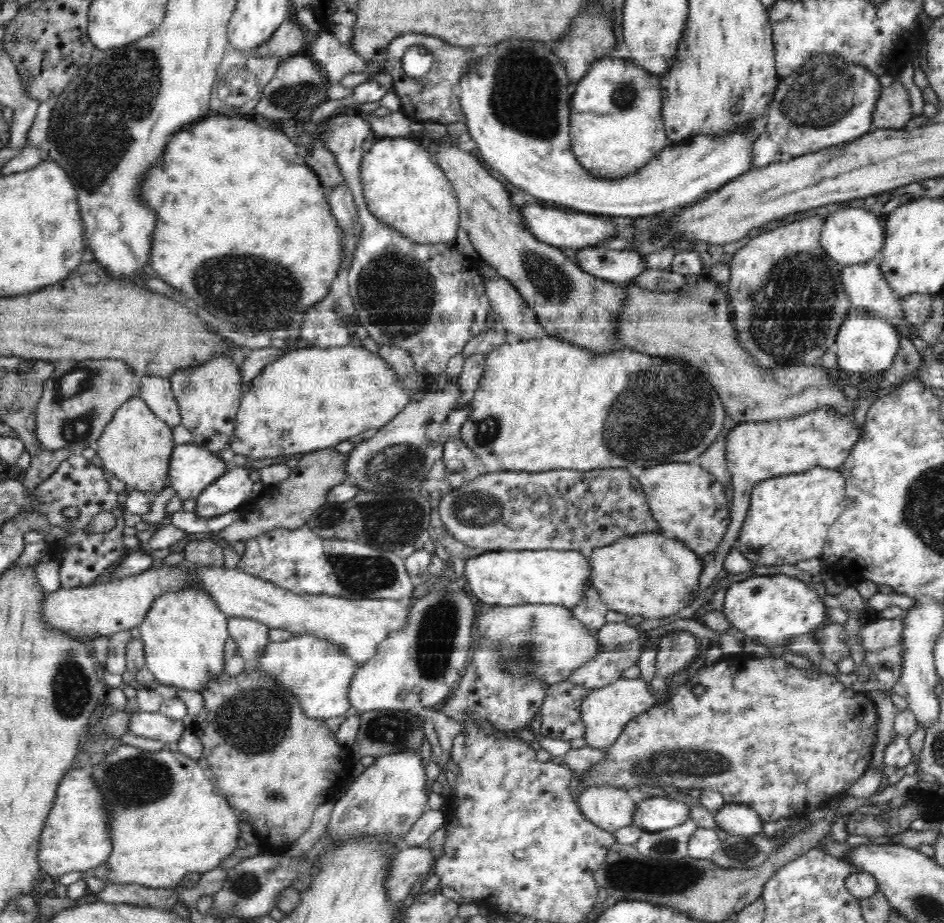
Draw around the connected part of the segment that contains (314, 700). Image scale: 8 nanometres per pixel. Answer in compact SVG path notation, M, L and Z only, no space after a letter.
M306 634L295 635L285 642L268 644L264 656L252 667L266 677L276 678L284 689L295 694L308 718L320 720L345 714L351 707L348 688L358 670L355 662L344 653L344 646Z

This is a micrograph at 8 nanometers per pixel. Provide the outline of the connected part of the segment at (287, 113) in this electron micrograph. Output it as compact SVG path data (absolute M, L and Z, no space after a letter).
M298 54L282 60L274 74L274 78L264 87L264 92L257 102L253 114L261 119L286 120L296 116L300 110L316 108L326 102L331 80L322 76L318 64L306 54Z

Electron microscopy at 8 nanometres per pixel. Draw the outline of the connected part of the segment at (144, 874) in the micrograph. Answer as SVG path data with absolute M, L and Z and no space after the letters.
M122 744L116 752L112 752L106 756L106 760L102 760L102 764L89 769L92 775L93 783L104 798L104 808L109 814L109 837L112 843L112 852L109 859L105 863L99 864L93 868L91 876L100 878L102 882L114 884L141 884L149 888L166 888L168 890L178 890L178 883L189 872L203 873L219 866L222 858L227 858L236 850L236 847L242 845L240 836L238 836L238 818L236 818L236 809L234 805L227 800L222 791L215 784L208 780L205 774L200 772L198 762L194 762L192 758L188 758L180 751L171 752L170 750L160 750L160 752L147 752L134 746Z

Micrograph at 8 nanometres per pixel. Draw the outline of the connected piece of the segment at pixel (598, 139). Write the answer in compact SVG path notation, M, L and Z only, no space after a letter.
M626 56L604 57L592 63L586 75L571 90L571 150L578 163L595 177L608 179L638 173L668 145L662 119L661 77L645 71Z

